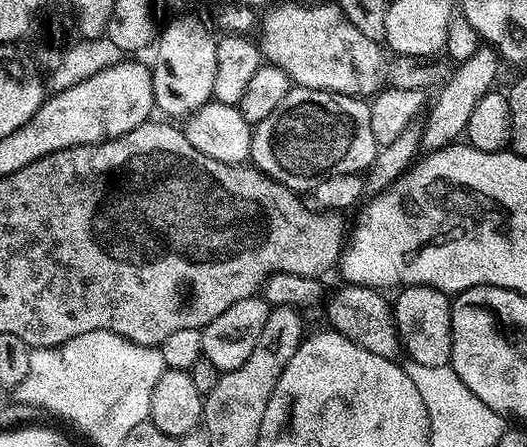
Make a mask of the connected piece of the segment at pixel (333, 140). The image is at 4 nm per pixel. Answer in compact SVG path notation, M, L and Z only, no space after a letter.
M292 85L291 91L265 120L254 123L251 132L250 161L274 182L296 192L311 192L322 181L346 174L362 175L373 164L380 146L375 143L373 124L369 124L371 107L364 99L348 94L335 94L331 90L314 90Z

